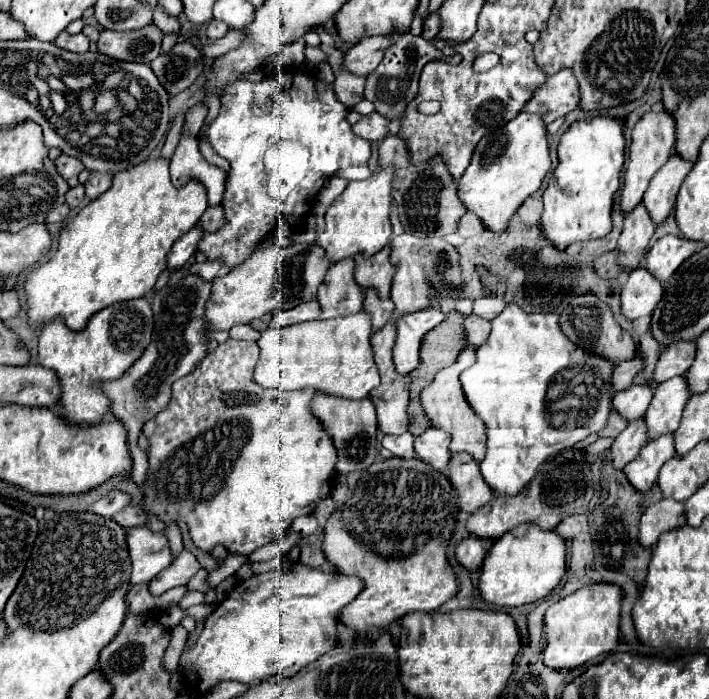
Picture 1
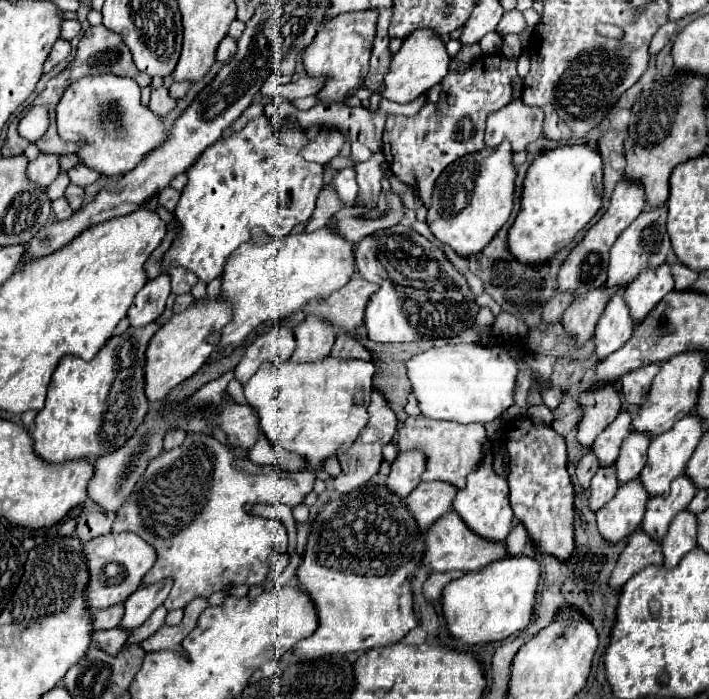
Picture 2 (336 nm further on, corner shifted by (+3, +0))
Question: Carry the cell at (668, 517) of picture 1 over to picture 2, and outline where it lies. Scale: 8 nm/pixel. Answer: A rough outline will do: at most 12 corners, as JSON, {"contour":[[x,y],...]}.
{"contour":[[639,529],[627,539],[609,585],[663,565],[661,545]]}

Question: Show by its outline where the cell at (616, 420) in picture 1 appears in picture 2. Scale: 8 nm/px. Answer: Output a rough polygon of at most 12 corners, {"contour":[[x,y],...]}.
{"contour":[[589,451],[577,465],[577,481],[589,489],[599,465]]}

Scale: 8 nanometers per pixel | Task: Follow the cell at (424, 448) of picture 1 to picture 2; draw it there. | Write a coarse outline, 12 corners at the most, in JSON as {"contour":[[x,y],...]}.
{"contour":[[399,453],[387,487],[407,497],[421,483],[425,455]]}

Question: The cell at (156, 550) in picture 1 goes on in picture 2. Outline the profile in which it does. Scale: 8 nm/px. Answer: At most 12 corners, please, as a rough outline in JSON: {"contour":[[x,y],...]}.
{"contour":[[133,533],[83,545],[87,609],[123,603],[153,567]]}

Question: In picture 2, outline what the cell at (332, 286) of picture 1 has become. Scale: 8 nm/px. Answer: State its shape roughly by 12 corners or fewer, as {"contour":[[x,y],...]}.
{"contour":[[313,315],[295,329],[291,361],[321,361],[335,327]]}

